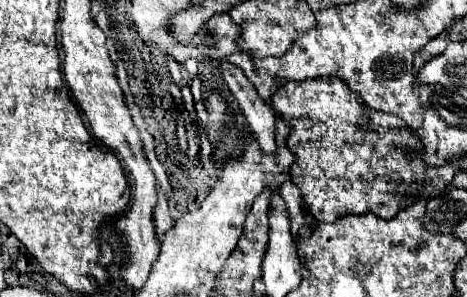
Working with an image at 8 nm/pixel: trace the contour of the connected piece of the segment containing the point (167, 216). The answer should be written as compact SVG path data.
M157 181L157 185L159 185L159 205L155 205L155 233L161 239L171 229L171 225L175 225L175 221L171 219L171 213L169 213L167 195L163 193L159 181Z

